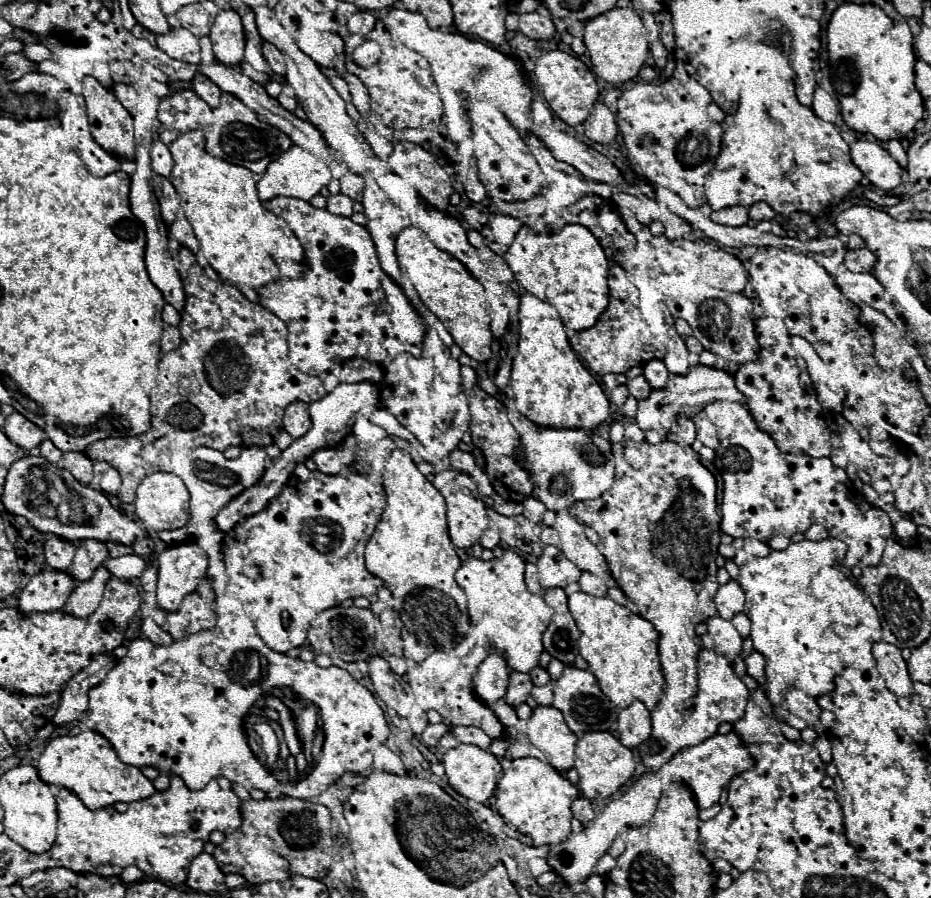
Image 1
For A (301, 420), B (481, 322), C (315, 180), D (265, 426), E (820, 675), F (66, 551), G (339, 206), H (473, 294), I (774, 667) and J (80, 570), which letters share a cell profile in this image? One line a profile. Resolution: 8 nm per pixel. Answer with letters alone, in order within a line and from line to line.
A
B H
C
D
E I
F
G
J

